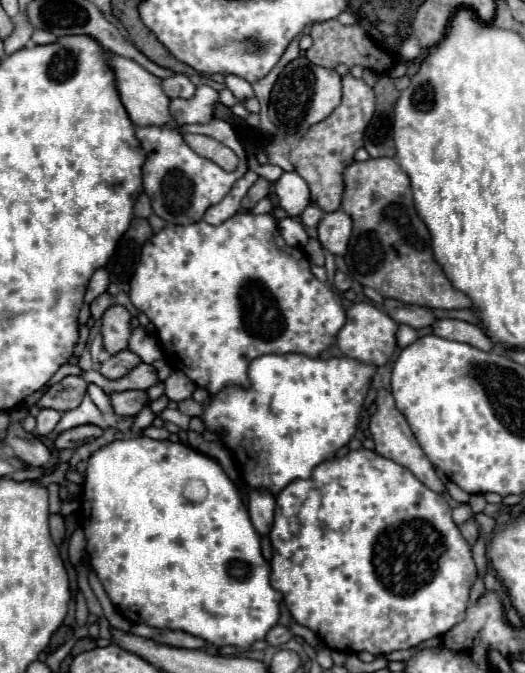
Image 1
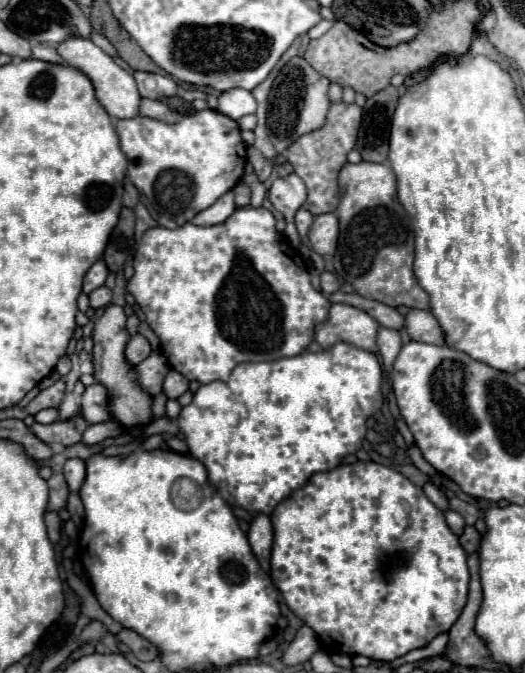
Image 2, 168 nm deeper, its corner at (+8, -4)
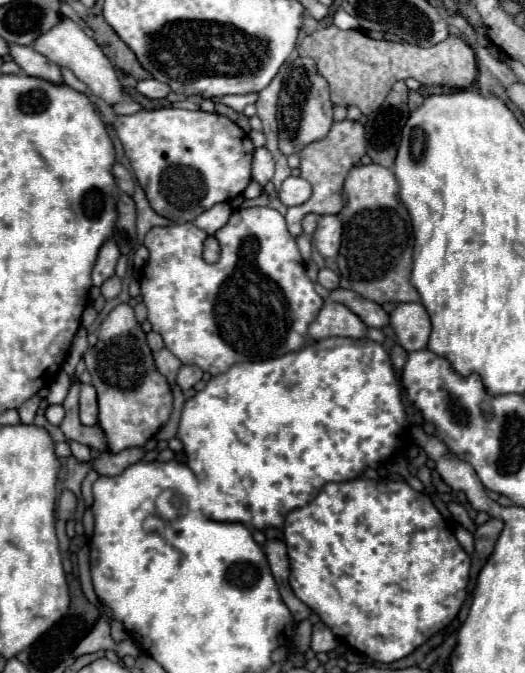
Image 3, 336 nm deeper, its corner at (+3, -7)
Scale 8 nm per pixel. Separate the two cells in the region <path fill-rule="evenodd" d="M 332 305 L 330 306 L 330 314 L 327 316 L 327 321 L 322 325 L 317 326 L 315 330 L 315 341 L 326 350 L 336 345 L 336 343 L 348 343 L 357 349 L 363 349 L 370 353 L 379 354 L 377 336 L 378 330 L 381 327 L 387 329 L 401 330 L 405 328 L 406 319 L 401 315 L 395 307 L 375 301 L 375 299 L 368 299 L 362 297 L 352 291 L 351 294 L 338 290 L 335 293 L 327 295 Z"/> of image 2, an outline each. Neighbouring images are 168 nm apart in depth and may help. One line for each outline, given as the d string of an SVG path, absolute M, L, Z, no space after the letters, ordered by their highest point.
M338 290L335 293L331 293L327 296L332 304L343 303L345 305L357 307L357 309L362 309L362 311L366 311L370 317L378 321L381 327L396 330L405 328L405 316L401 315L401 313L399 313L395 307L390 307L389 305L385 305L385 303L375 301L375 299L362 297L356 294L355 291L352 291L351 294L348 294L343 292L343 290Z
M333 303L327 321L315 330L315 341L324 350L330 349L336 343L348 343L357 349L378 355L377 336L380 326L378 321L362 309L343 303Z

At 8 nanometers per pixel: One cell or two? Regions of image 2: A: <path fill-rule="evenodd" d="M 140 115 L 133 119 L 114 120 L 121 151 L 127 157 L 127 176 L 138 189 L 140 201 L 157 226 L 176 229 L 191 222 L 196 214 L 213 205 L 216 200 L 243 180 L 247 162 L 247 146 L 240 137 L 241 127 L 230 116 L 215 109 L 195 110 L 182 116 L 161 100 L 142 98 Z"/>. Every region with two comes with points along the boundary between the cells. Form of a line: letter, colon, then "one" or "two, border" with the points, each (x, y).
A: two, border (140, 115), (150, 116), (166, 123), (173, 123), (183, 116)

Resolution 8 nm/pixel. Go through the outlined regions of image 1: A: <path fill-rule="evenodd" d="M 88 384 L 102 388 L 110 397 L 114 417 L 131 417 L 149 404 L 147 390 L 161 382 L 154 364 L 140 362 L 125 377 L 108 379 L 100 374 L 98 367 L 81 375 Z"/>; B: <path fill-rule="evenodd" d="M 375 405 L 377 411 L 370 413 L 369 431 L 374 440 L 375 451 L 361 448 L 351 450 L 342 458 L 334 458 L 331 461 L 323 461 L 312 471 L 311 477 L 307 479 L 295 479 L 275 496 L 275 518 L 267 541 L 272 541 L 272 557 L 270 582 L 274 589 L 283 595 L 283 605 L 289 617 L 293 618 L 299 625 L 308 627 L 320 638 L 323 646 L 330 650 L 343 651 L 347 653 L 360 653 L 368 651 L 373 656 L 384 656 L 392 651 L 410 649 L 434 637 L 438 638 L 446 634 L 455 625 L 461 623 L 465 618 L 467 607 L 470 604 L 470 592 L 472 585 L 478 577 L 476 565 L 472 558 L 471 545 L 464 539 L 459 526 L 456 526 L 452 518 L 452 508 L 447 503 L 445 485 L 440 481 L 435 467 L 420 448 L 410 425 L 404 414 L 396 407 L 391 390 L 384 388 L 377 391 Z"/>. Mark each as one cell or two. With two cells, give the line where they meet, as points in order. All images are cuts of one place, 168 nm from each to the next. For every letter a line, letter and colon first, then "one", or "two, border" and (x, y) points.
A: two, border (146, 392), (129, 389), (115, 391), (109, 396)
B: two, border (374, 451), (405, 466), (429, 488), (445, 495)

